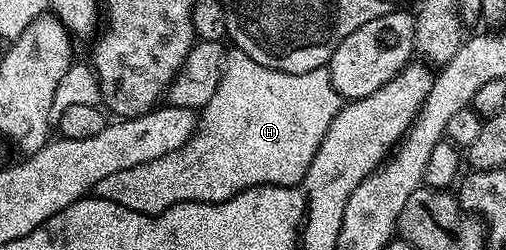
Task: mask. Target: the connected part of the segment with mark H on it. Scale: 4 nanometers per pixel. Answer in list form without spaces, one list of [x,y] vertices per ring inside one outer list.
[[[233,48],[227,54],[224,74],[220,77],[210,103],[204,105],[198,128],[191,139],[180,149],[150,163],[106,175],[106,179],[97,183],[95,192],[114,203],[122,203],[122,207],[130,207],[130,211],[155,215],[172,205],[187,201],[201,201],[211,205],[229,201],[234,195],[255,185],[294,186],[306,175],[341,104],[340,92],[334,87],[327,68],[305,73],[283,73],[262,67],[262,63],[254,63],[250,55]]]

